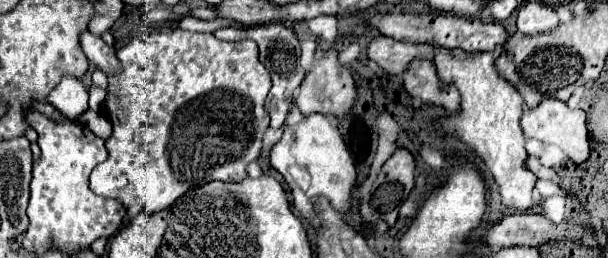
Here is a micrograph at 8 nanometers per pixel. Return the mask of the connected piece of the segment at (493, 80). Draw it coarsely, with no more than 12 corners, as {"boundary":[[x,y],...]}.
{"boundary":[[434,47],[462,111],[438,123],[484,159],[502,205],[534,205],[524,99],[494,67]]}

